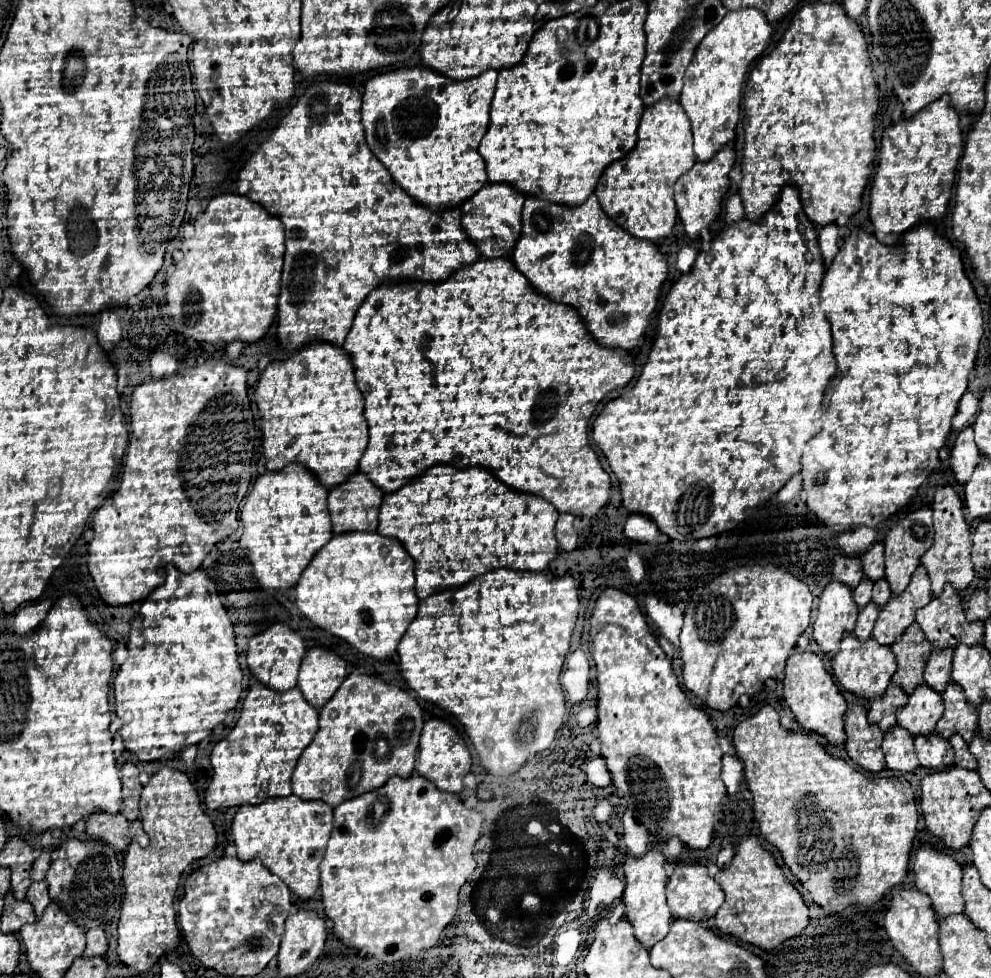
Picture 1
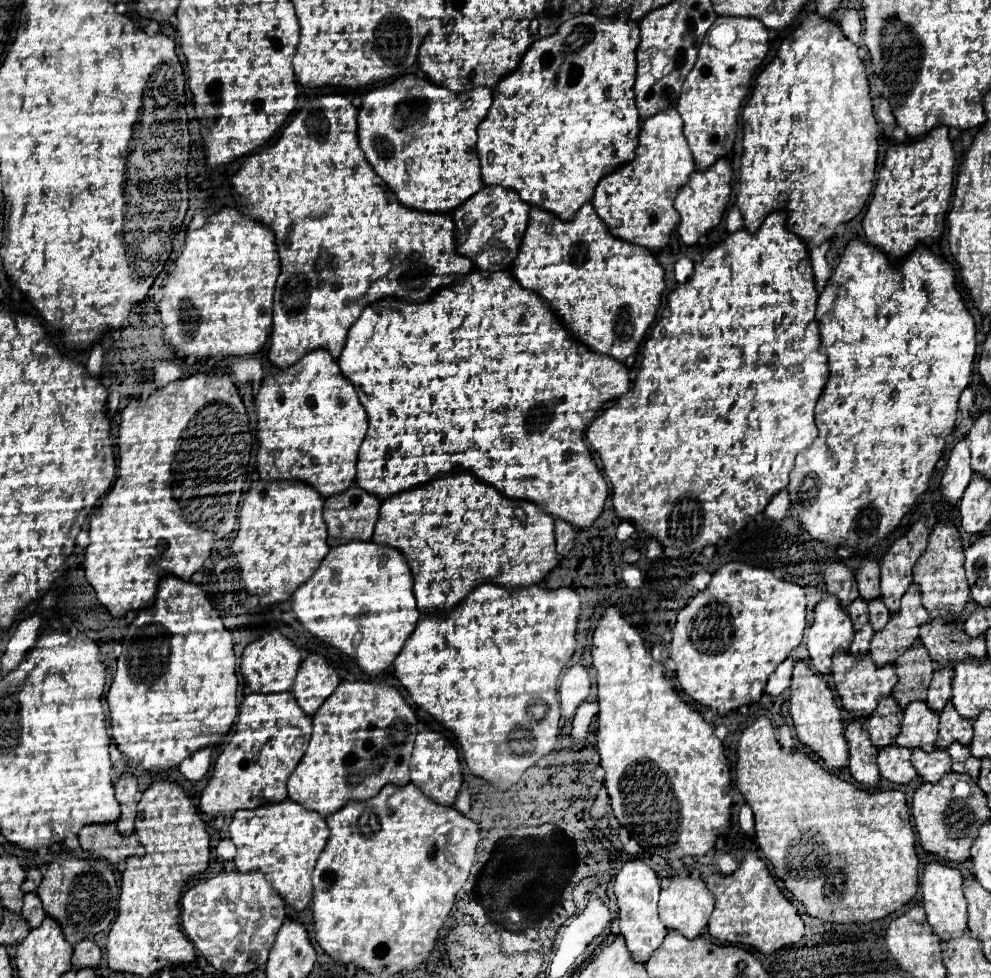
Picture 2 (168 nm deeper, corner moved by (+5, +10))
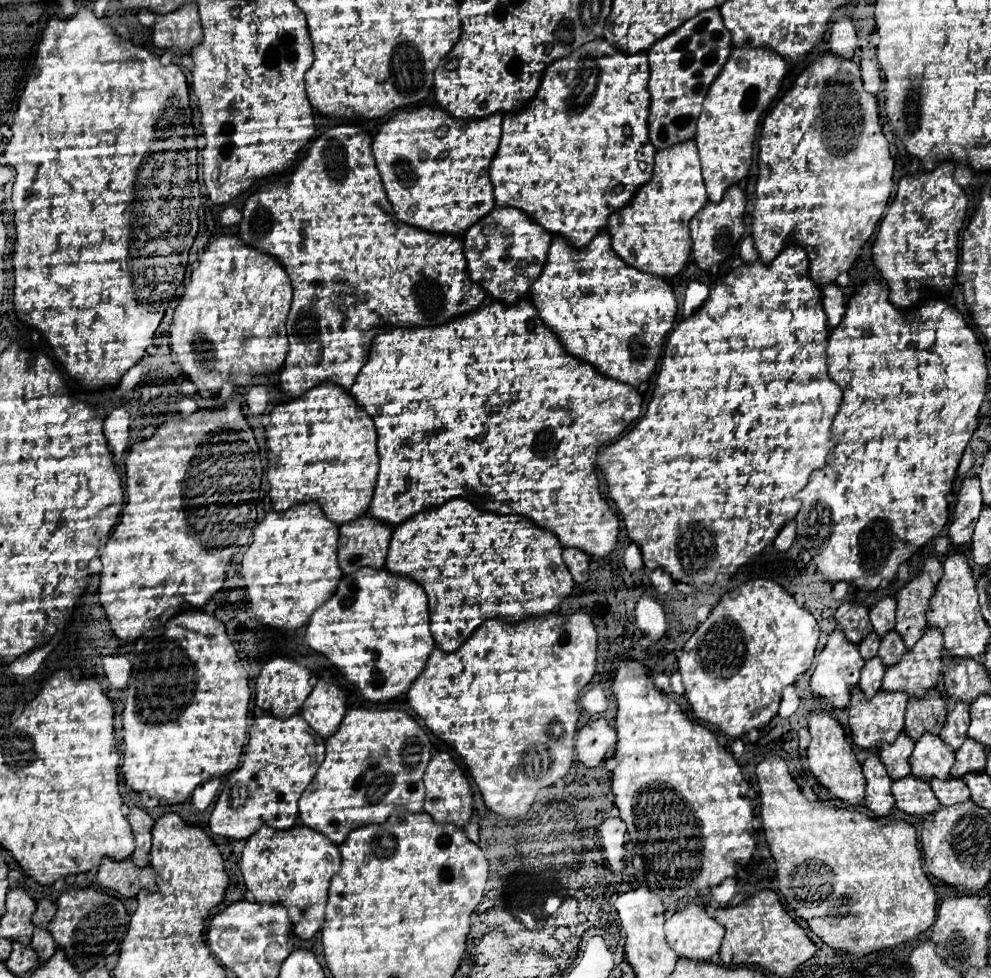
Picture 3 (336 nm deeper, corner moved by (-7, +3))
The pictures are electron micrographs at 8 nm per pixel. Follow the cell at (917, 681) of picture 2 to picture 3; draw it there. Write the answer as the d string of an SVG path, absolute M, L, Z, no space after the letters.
M939 689L929 691L923 699L911 697L905 711L905 733L917 741L923 733L939 735L947 719L947 699Z

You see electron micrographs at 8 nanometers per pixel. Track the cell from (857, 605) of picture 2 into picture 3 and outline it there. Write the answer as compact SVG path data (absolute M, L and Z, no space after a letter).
M869 633L863 641L863 645L859 645L859 651L861 651L861 657L867 661L871 657L877 655L877 649L879 649L879 637L875 633Z

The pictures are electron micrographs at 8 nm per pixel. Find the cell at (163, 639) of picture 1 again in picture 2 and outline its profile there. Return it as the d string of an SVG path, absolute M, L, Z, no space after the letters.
M165 576L157 586L155 602L139 610L133 624L127 626L127 638L123 640L123 652L117 658L117 670L113 684L107 692L107 704L111 712L113 740L117 748L135 764L141 764L149 772L161 768L175 768L183 758L195 750L219 744L237 716L237 658L233 652L231 632L225 628L221 616L209 602L203 588L191 580L179 580L177 576Z

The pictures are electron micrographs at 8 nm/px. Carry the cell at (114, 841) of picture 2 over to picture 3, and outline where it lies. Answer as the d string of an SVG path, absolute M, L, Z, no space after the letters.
M103 859L97 871L97 885L103 891L119 893L119 897L123 899L137 897L141 889L159 891L155 883L155 871L151 867L145 867L145 869L135 867L131 859L127 861Z

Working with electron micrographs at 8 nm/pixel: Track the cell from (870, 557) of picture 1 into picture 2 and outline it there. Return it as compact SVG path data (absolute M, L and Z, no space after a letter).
M863 558L861 568L855 574L859 584L859 596L865 600L877 598L879 592L879 562L875 558Z

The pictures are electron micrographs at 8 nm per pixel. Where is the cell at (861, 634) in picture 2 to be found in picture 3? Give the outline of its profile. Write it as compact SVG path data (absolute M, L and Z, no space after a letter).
M879 657L871 659L865 663L863 671L861 671L861 681L859 681L859 689L867 695L867 699L873 699L875 693L881 689L881 679L883 679L883 663Z

